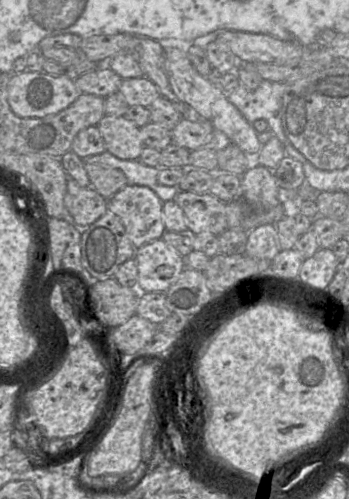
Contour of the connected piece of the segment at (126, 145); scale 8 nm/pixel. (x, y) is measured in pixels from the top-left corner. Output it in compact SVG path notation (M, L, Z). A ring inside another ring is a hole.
M105 115L96 127L107 152L122 160L139 160L144 144L137 125L124 116Z

